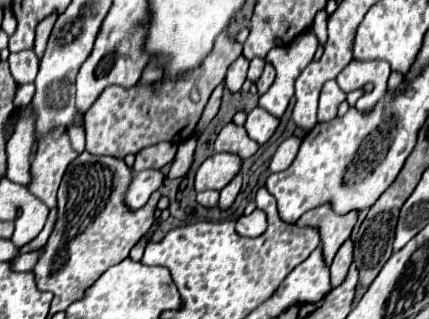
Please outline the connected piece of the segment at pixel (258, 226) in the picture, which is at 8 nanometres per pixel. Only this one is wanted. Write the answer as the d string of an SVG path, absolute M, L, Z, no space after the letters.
M254 210L250 215L242 215L236 224L236 229L246 237L257 237L267 228L265 226L265 214Z

